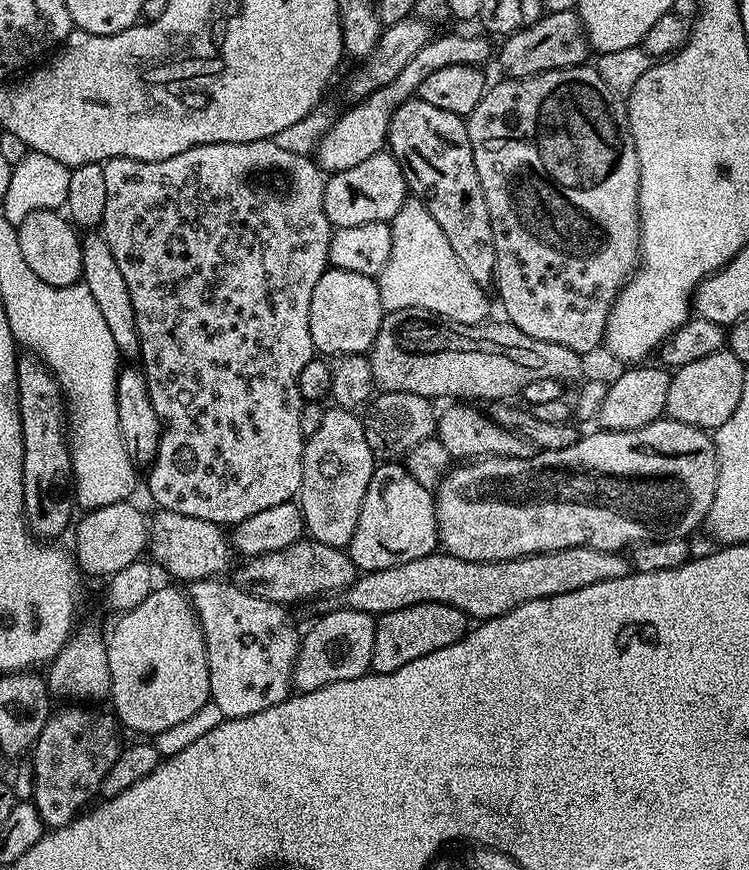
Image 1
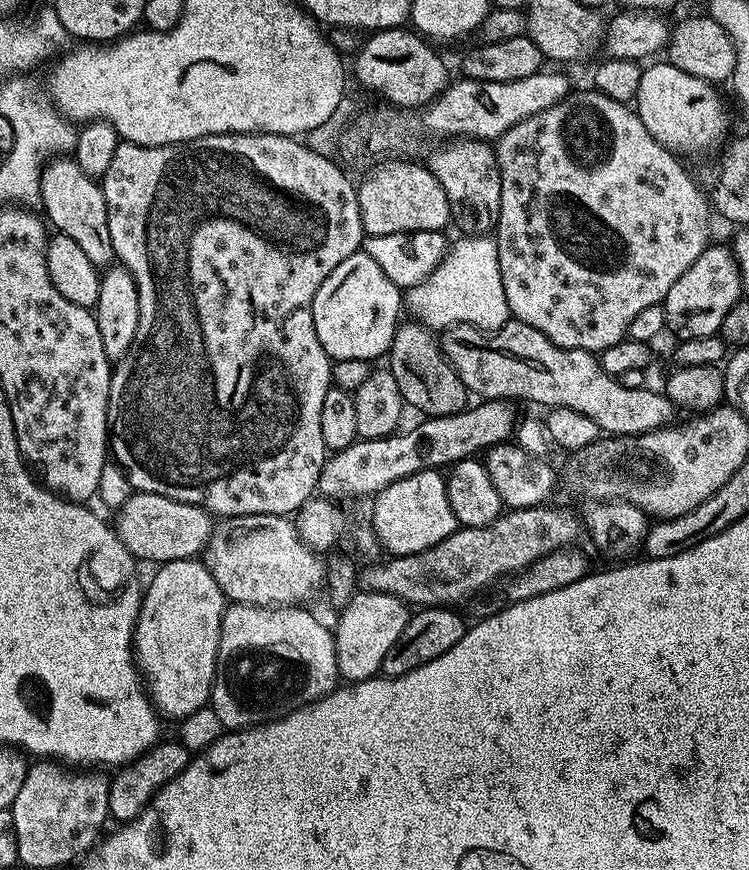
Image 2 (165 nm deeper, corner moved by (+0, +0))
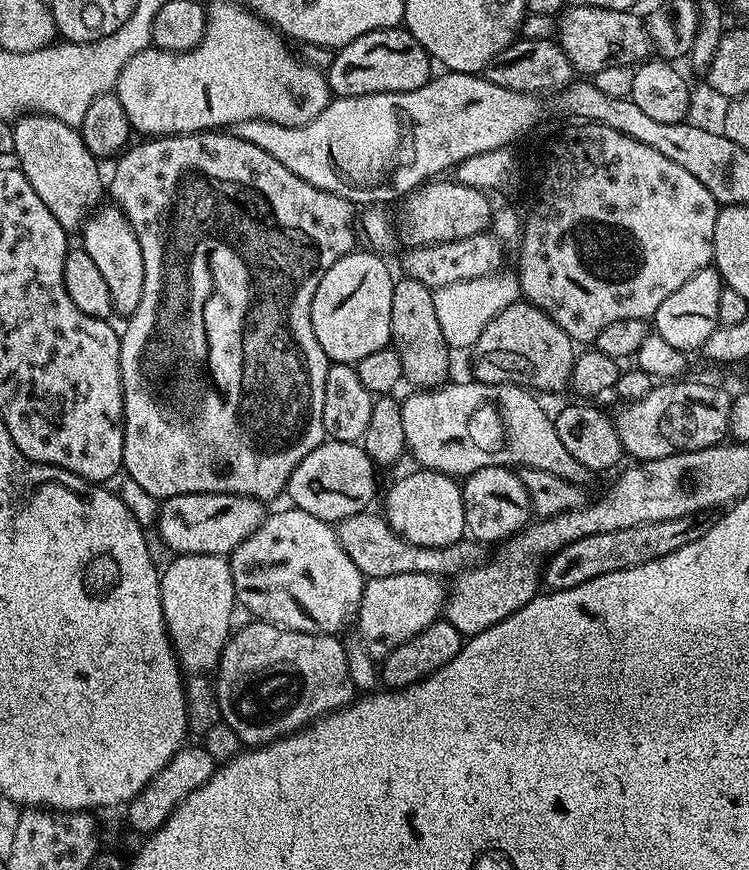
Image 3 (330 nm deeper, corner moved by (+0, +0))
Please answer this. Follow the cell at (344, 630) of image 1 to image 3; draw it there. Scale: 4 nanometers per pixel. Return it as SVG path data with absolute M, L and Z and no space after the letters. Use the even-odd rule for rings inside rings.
M430 572L394 574L390 578L368 580L358 613L360 636L364 639L365 650L377 658L389 656L395 648L402 646L402 642L414 638L414 634L426 630L426 626L441 619L450 595L444 584L441 577Z

